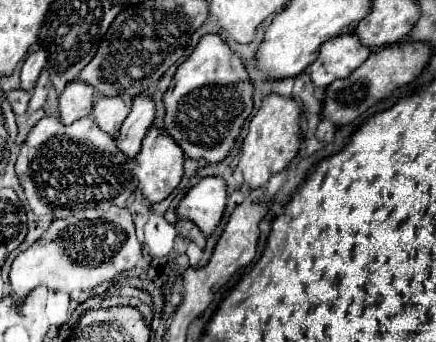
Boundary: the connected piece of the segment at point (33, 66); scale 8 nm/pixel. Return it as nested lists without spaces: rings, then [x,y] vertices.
[[[43,48],[27,54],[27,58],[21,66],[21,88],[23,90],[31,90],[35,86],[35,80],[43,66],[45,66],[45,50]]]

